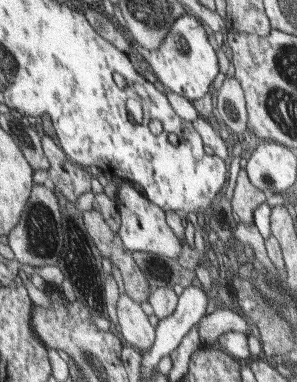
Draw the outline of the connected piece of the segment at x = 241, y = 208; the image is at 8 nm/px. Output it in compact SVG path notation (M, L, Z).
M242 156L240 161L240 172L236 180L236 186L232 191L233 212L238 216L238 222L242 222L250 227L253 226L254 212L258 206L266 202L267 196L250 182L246 172L247 156Z

